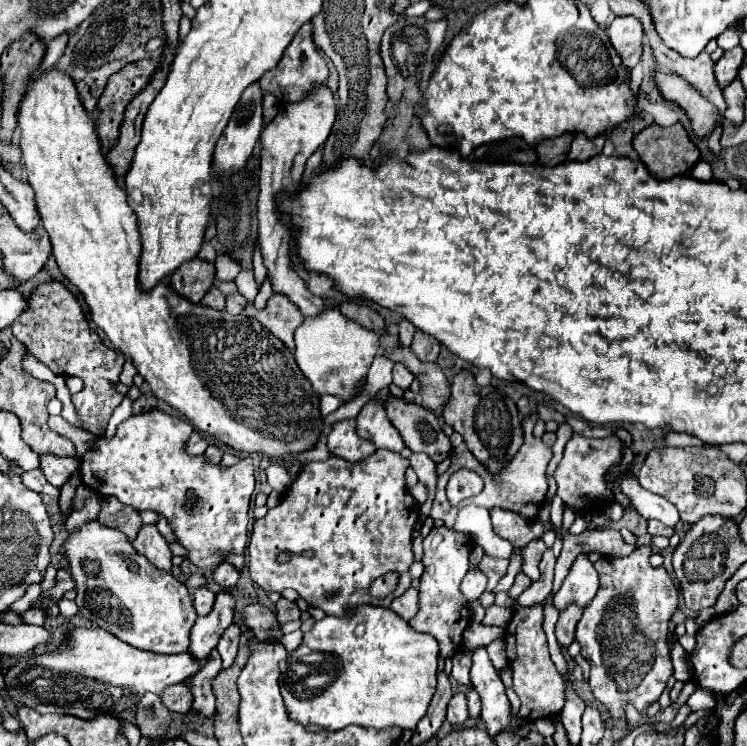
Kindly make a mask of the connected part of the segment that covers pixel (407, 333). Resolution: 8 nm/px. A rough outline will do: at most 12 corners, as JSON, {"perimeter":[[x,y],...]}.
{"perimeter":[[407,319],[399,323],[401,345],[411,345],[415,325]]}

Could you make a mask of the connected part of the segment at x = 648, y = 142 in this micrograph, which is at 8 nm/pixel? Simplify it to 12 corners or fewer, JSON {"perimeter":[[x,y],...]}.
{"perimeter":[[681,123],[643,129],[633,147],[657,179],[701,159]]}

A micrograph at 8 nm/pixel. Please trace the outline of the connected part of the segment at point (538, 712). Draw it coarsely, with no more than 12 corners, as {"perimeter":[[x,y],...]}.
{"perimeter":[[543,603],[515,605],[505,629],[519,717],[565,705],[549,659]]}

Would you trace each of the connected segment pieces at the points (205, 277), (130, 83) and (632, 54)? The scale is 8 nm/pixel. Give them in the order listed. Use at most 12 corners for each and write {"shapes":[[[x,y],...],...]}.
{"shapes":[[[199,257],[183,263],[171,287],[193,303],[209,291],[215,267]],[[141,59],[111,75],[95,119],[103,153],[119,139],[123,113],[161,63]],[[615,17],[607,35],[633,69],[643,55],[643,25]]]}

